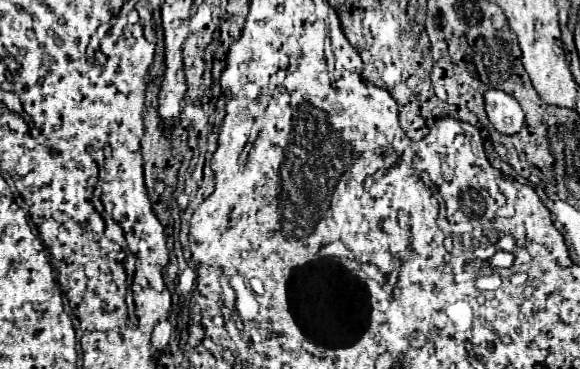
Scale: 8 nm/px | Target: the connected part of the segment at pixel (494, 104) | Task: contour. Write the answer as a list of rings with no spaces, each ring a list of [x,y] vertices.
[[[490,89],[484,93],[484,107],[490,123],[496,127],[498,133],[514,135],[520,131],[524,123],[524,113],[520,103],[512,95],[498,89]]]

